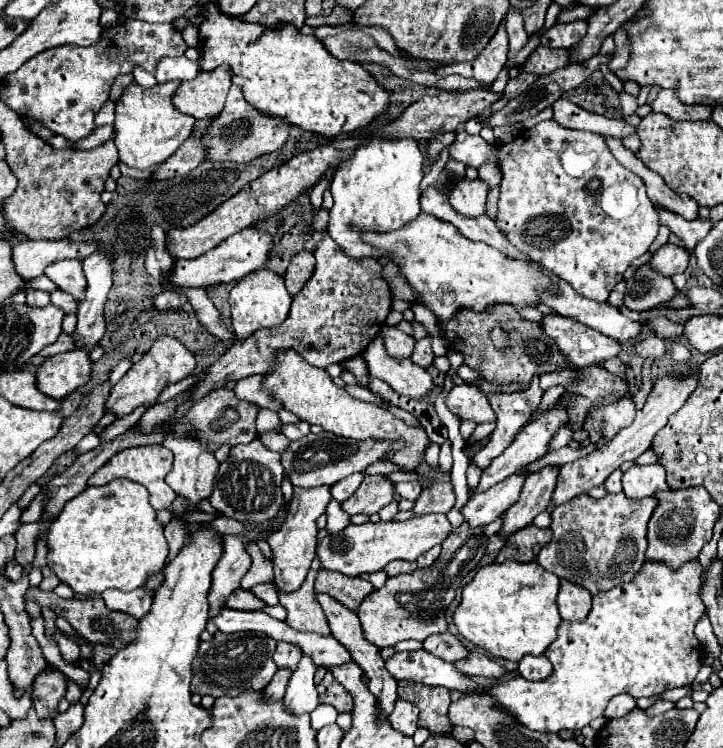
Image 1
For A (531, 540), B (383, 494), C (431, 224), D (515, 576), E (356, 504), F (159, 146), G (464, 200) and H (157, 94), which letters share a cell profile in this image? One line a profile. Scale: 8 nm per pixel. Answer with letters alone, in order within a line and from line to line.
A
B E
C
D
F H
G

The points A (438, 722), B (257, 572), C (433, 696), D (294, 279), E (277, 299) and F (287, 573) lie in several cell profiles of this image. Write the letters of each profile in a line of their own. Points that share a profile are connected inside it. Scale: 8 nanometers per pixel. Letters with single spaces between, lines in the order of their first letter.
A C
B
D
E
F

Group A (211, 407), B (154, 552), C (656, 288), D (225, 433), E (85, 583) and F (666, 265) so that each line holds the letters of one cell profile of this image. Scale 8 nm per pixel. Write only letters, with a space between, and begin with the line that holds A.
A D
B E
C
F

